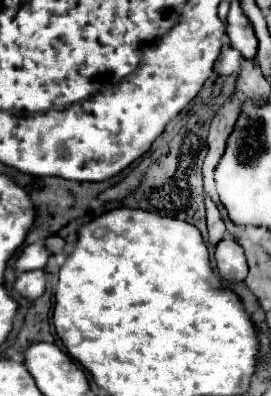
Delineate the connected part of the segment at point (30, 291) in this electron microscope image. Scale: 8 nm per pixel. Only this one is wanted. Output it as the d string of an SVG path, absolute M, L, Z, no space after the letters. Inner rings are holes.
M36 269L36 271L24 271L24 273L18 273L18 279L16 279L16 291L20 295L24 295L26 299L34 301L38 299L42 293L44 293L44 287L46 287L46 273L42 269Z

